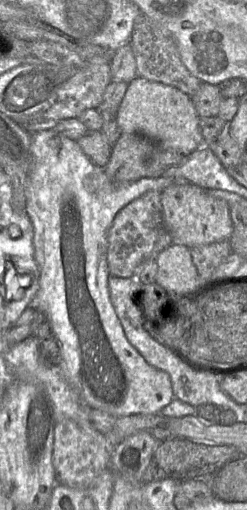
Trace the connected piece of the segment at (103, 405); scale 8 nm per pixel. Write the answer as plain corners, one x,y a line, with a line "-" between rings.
52,128
31,134
32,161
27,176
26,212
34,229
39,289
29,306
46,316
60,345
59,370
86,404
115,418
159,414
174,399
171,379
166,372
151,366
129,342
112,305
108,287
108,230
117,212
128,203
151,190
162,192
177,180
164,176
140,178
115,187
104,168
93,164
75,140

